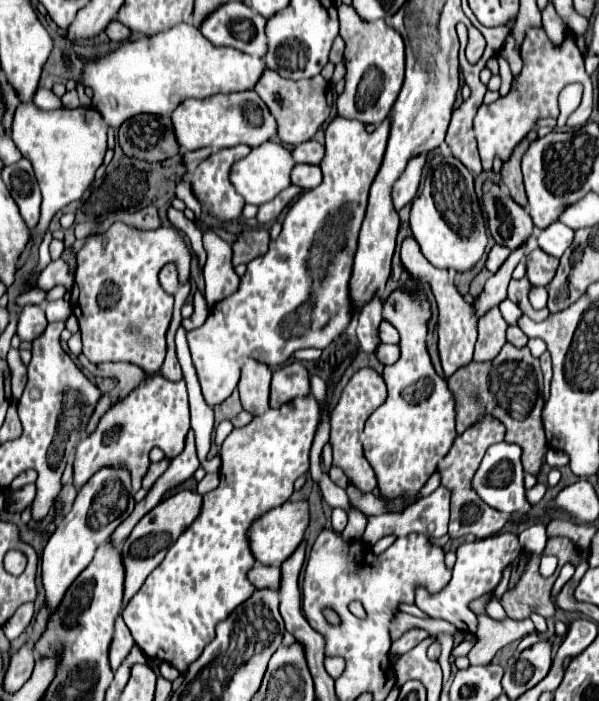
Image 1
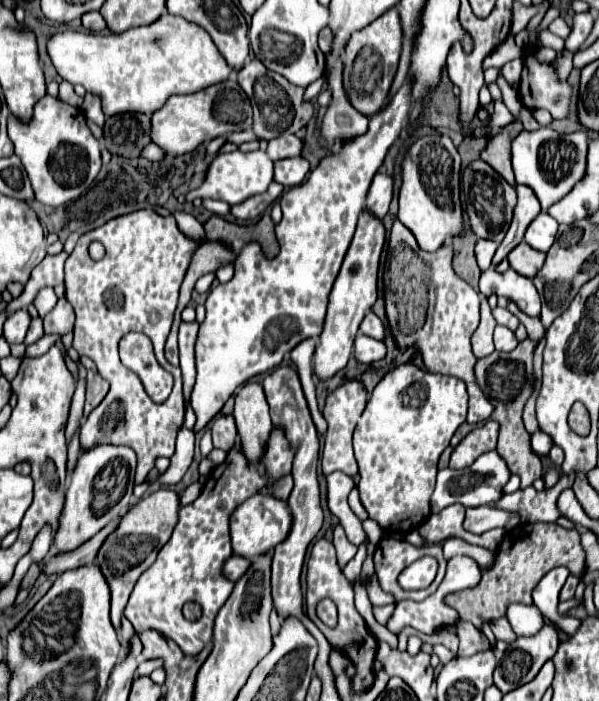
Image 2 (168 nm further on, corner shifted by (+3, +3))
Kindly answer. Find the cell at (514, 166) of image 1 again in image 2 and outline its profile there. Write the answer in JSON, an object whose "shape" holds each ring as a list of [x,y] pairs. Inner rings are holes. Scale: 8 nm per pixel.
{"shape":[[[512,122],[504,128],[498,128],[488,140],[486,148],[480,152],[480,158],[488,162],[512,186],[516,186],[516,182],[514,182],[512,162],[510,162],[510,144],[520,132],[522,132],[522,122]]]}

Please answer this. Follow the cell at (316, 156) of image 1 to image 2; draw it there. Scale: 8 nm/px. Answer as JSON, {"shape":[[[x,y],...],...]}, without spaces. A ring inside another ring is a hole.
{"shape":[[[280,134],[280,138],[266,142],[266,154],[272,160],[300,156],[300,152],[302,152],[302,140],[298,140],[294,134]]]}

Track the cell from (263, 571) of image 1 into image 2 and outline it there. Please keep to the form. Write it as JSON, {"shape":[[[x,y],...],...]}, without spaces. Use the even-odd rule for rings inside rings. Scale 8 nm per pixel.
{"shape":[[[232,554],[232,556],[228,558],[228,562],[224,562],[224,576],[226,576],[228,580],[236,582],[236,580],[248,570],[248,566],[250,566],[250,560],[246,560],[246,558],[238,556],[238,554]]]}

